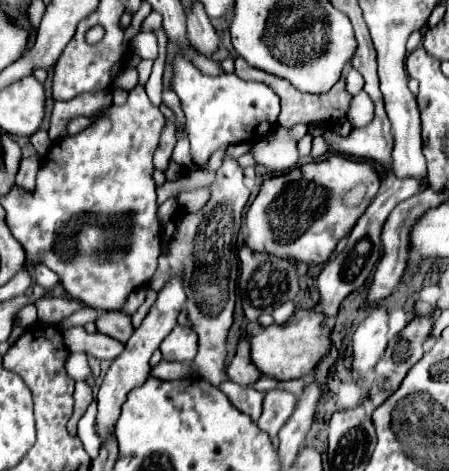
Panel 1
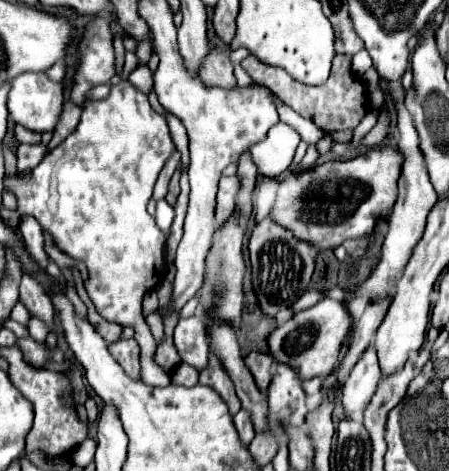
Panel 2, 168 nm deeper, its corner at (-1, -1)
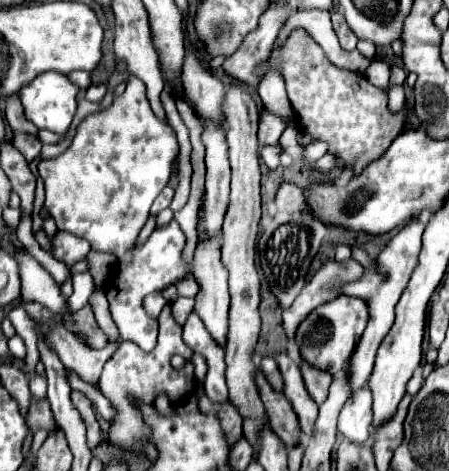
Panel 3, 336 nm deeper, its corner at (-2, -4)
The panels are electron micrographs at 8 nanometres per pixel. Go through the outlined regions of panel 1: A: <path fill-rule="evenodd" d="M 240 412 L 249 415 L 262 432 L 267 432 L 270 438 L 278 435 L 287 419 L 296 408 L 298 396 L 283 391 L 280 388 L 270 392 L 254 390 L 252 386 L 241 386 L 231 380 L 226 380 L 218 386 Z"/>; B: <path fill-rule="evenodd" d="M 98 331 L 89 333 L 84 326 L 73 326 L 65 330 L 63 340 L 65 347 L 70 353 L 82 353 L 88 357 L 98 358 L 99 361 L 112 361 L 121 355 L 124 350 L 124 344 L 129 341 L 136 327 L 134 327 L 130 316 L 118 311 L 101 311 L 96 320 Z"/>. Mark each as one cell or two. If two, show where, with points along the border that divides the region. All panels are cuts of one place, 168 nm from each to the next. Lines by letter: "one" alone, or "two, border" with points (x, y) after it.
A: two, border (265, 393), (261, 404), (261, 413), (256, 422)
B: two, border (98, 331), (118, 339), (123, 344)

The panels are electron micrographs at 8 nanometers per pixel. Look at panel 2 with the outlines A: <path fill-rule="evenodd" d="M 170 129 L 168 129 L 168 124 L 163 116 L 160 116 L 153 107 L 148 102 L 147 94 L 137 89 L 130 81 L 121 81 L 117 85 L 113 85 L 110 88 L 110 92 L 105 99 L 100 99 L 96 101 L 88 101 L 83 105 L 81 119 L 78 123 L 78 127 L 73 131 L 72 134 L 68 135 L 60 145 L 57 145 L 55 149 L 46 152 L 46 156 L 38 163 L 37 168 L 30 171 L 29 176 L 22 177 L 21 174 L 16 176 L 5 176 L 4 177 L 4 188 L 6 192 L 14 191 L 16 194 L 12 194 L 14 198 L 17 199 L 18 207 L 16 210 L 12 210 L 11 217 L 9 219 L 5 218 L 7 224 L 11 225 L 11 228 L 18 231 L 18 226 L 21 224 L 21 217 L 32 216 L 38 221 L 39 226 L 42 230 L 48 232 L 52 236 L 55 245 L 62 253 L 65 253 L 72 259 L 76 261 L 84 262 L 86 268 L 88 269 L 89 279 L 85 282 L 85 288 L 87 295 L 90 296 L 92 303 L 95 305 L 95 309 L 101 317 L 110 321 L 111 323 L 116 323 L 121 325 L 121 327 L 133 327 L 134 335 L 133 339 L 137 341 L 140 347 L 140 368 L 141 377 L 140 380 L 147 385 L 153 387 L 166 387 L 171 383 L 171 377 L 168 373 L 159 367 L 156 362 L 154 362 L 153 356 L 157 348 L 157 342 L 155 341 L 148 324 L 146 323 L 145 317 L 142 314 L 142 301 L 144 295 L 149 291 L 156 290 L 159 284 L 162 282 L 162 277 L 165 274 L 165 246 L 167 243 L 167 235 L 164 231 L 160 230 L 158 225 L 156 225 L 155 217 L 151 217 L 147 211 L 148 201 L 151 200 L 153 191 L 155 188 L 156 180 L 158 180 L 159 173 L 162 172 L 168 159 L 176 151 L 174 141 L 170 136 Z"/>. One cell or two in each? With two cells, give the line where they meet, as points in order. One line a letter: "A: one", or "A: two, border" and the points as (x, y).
A: one

